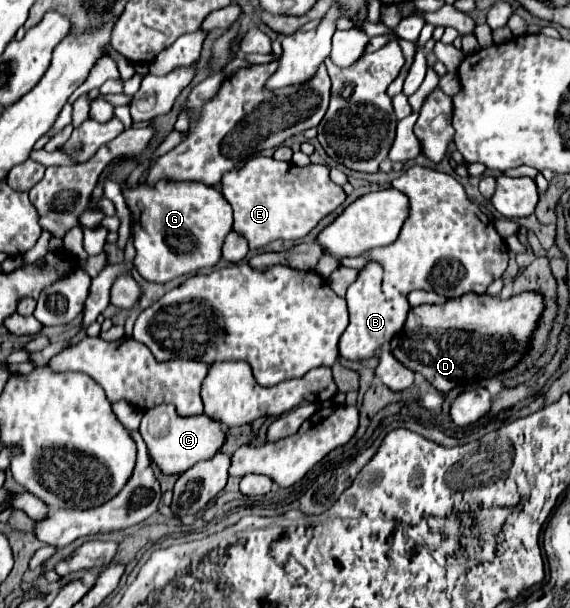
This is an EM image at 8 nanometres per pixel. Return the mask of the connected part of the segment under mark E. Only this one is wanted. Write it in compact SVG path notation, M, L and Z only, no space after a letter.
M250 157L240 169L232 169L222 177L222 195L234 209L234 233L248 241L250 249L258 249L276 239L300 239L318 225L322 217L332 213L346 201L346 193L340 185L330 179L328 165L306 165L298 167L294 163L280 163L272 157Z

